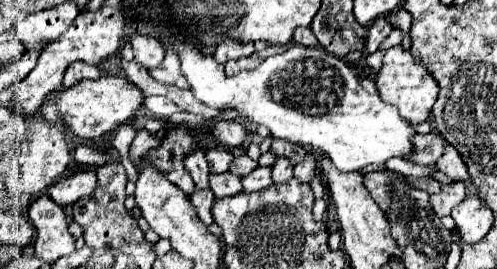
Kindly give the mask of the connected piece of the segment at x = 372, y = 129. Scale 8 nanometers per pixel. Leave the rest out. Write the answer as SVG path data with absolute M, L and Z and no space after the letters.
M161 34L159 40L165 46L177 50L181 58L181 70L191 84L191 92L201 102L213 108L237 108L249 122L267 126L271 136L327 154L341 172L355 172L365 168L367 164L383 164L389 158L407 158L413 152L413 136L417 132L411 128L409 120L401 118L397 108L383 102L377 94L367 94L349 64L345 60L339 60L337 56L331 56L319 46L309 48L291 44L283 54L269 56L255 70L239 72L237 76L225 76L223 66L217 64L213 56L203 56L195 44L179 42L177 38L167 34Z

